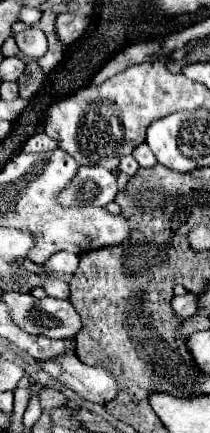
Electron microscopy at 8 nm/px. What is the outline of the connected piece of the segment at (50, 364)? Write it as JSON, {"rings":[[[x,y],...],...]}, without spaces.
{"rings":[[[64,354],[40,362],[40,366],[54,380],[58,380],[60,384],[64,384],[66,388],[74,390],[76,394],[94,404],[106,404],[118,392],[116,380],[112,380],[110,372],[106,372],[104,368],[86,366],[74,354]]]}

